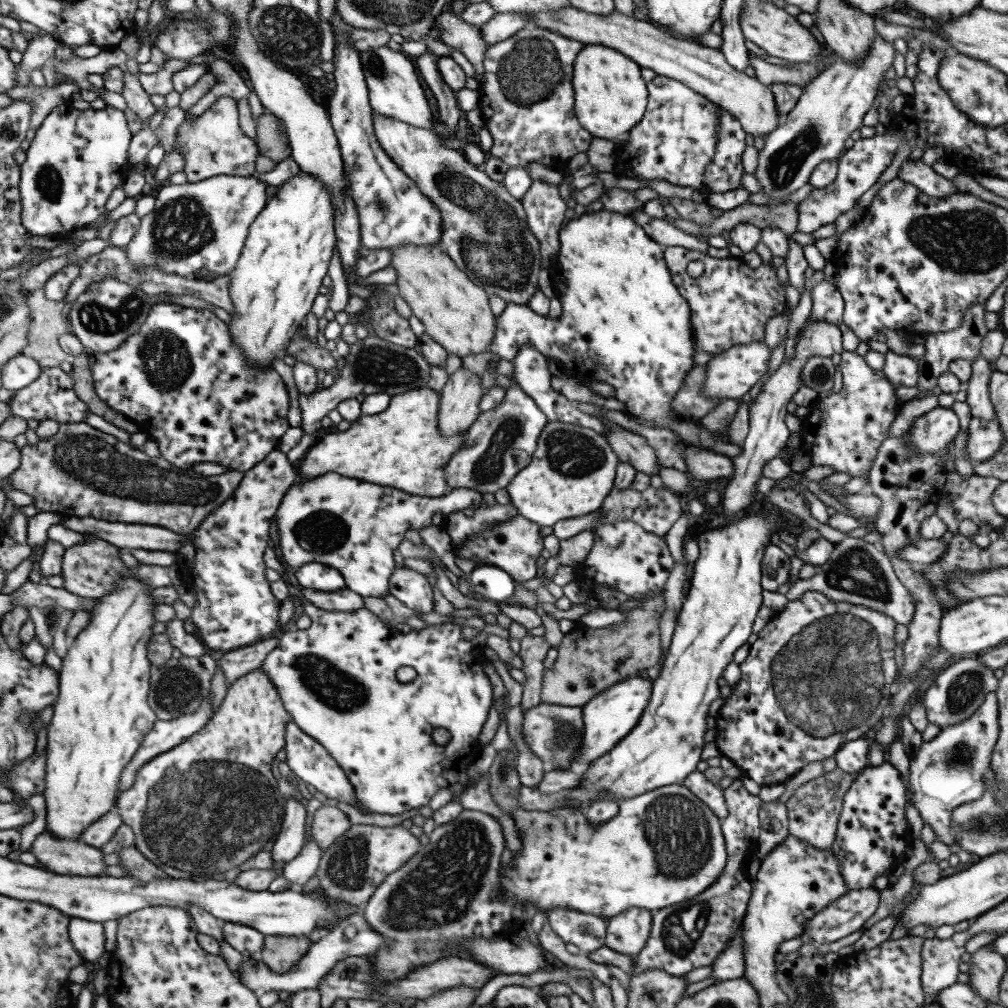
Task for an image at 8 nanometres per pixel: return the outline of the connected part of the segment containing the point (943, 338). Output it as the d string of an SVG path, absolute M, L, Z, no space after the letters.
M972 304L968 309L965 310L964 320L962 320L962 326L954 330L948 330L948 332L935 332L930 333L926 337L926 354L923 357L917 359L919 376L917 387L920 389L920 393L928 394L932 392L932 388L936 388L938 384L938 376L948 372L948 364L954 360L954 358L962 358L964 360L972 361L974 358L978 358L978 354L981 354L982 338L986 336L989 331L985 324L984 306L986 304Z

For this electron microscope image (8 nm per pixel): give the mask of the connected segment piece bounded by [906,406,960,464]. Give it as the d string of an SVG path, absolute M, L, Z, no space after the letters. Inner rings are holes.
M937 406L914 421L910 426L910 434L906 436L906 443L912 449L940 455L946 464L948 444L958 432L958 416L951 408Z

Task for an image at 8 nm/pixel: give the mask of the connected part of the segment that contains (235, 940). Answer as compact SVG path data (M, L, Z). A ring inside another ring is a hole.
M221 922L223 930L223 938L234 950L238 950L248 958L250 956L257 957L258 952L264 947L264 937L261 932L250 926L244 926L240 923Z

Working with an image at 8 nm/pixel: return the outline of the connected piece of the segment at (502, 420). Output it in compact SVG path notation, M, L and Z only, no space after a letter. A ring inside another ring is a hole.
M512 376L510 379L512 379L512 384L504 390L502 402L492 411L481 412L477 416L477 420L464 432L464 448L454 452L454 456L446 464L444 469L446 469L446 484L448 484L449 490L462 487L474 489L482 494L486 492L495 494L500 488L506 488L508 483L512 481L512 478L526 464L530 464L530 460L532 460L534 451L537 448L538 437L549 420L534 400L532 400L532 397L528 396L518 386L518 382Z

